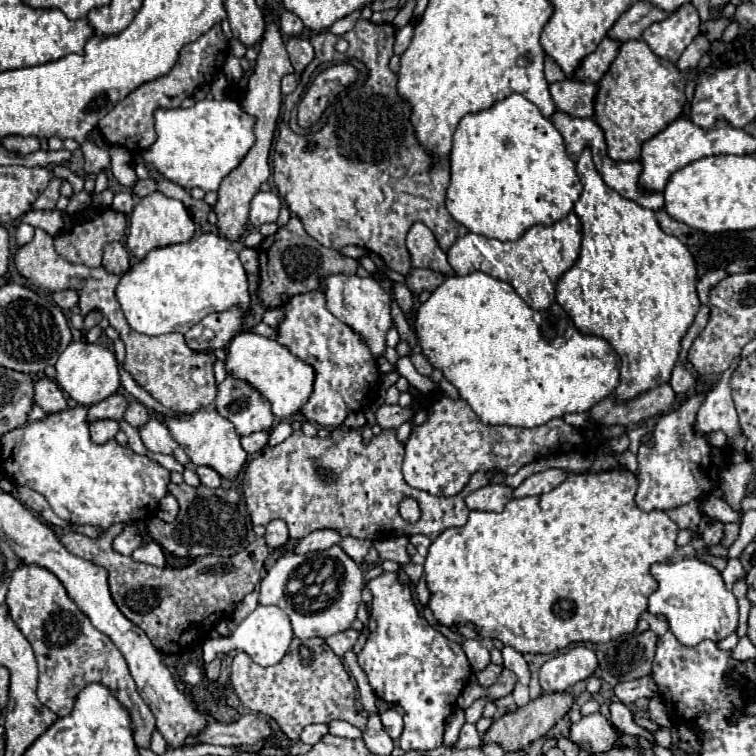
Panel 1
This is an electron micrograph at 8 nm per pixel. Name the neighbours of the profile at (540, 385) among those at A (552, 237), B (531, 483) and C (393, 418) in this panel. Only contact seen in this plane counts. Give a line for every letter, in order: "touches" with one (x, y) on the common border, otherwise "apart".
A: touches (509, 285)
B: apart
C: apart

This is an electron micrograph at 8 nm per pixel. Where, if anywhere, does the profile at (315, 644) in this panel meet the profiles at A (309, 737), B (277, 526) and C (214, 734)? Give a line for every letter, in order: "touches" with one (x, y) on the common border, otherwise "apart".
A: touches (309, 724)
B: apart
C: touches (260, 714)

